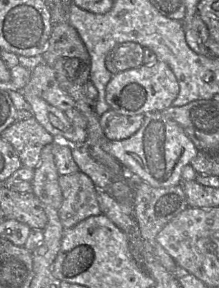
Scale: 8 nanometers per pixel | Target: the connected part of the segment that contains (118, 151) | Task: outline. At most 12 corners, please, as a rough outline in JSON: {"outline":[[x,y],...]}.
{"outline":[[161,112],[108,140],[130,176],[156,188],[182,183],[199,150]]}

